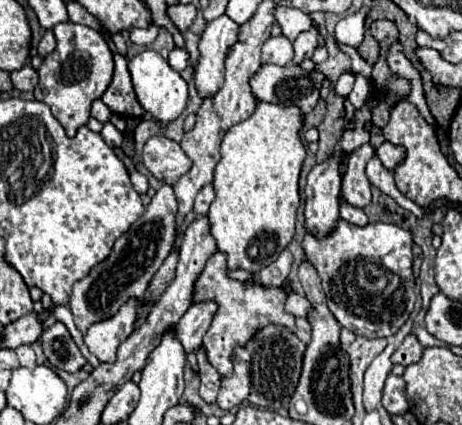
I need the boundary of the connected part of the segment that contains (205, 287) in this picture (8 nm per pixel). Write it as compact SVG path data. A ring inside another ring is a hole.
M213 253L213 257L207 261L207 267L203 269L201 277L195 283L195 295L193 301L207 301L213 299L217 301L219 309L213 317L213 323L209 327L209 331L205 333L203 345L207 349L209 355L209 363L219 371L221 377L231 375L233 371L233 363L231 363L231 353L237 345L245 345L255 333L257 329L275 323L275 325L285 325L291 331L297 331L295 327L295 317L289 315L283 305L285 305L285 291L277 289L277 287L263 287L263 285L245 285L241 281L233 281L227 277L227 261L223 253Z

